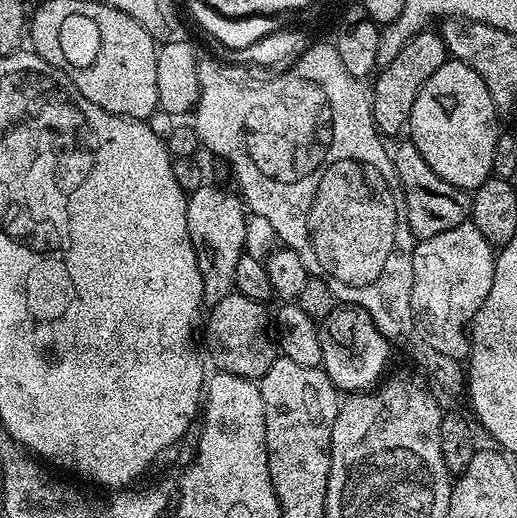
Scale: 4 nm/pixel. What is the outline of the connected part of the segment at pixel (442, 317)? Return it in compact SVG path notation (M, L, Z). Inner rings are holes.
M471 223L458 227L450 227L450 231L442 231L442 235L434 235L430 239L420 241L414 251L414 291L412 292L412 317L416 321L415 332L419 340L429 345L442 355L450 355L450 359L463 362L470 352L470 326L475 322L482 303L486 303L486 295L490 295L490 283L494 283L494 267L496 253L494 247L486 239L482 239L482 231Z

